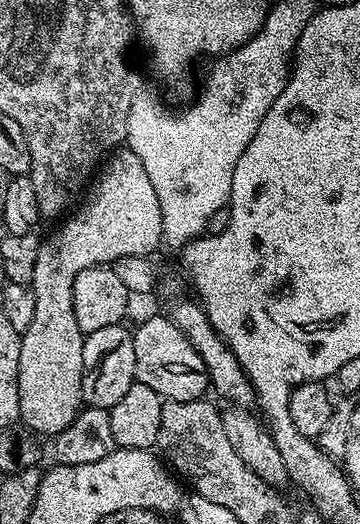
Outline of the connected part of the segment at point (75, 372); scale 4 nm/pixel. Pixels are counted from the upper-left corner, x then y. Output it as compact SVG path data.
M126 146L121 147L103 165L103 168L91 185L92 193L90 193L91 188L87 193L88 201L84 205L81 203L63 221L65 224L49 240L45 239L41 243L38 250L38 262L34 262L34 278L30 285L34 294L34 318L30 322L30 326L26 326L26 330L20 338L16 381L18 382L20 420L23 427L33 434L45 436L44 438L51 438L57 432L66 430L66 426L70 426L70 422L82 407L80 395L82 390L82 346L86 333L81 330L78 322L74 319L72 302L74 278L78 278L78 274L82 274L82 270L92 268L95 264L111 265L113 260L122 255L148 256L164 240L162 210L158 206L158 194L154 194L154 186L150 183L150 177L142 167L138 154L134 154Z

